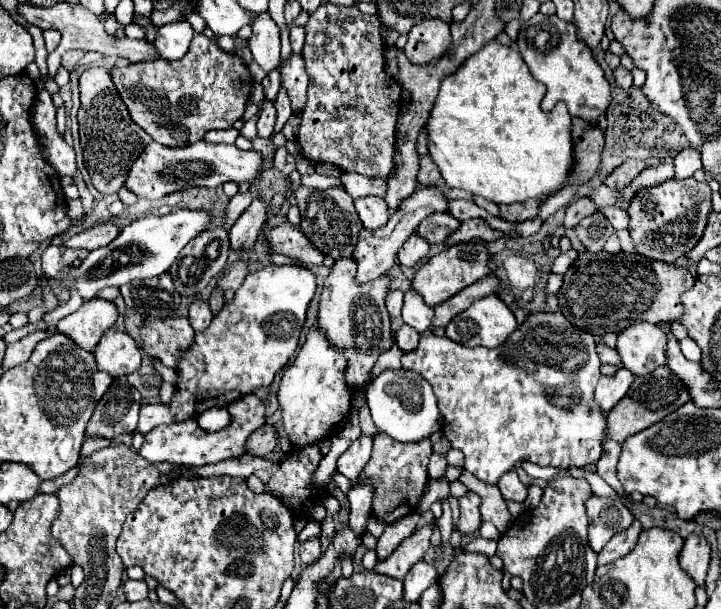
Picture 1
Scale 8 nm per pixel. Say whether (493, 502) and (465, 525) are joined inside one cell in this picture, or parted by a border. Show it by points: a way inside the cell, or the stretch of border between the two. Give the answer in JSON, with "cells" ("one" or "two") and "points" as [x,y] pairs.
{"cells":"two","points":[[469,491],[475,492],[481,498],[481,517],[483,518],[483,521]]}

